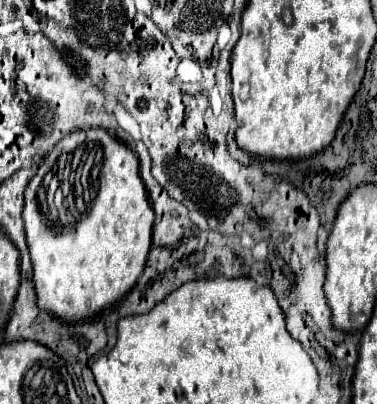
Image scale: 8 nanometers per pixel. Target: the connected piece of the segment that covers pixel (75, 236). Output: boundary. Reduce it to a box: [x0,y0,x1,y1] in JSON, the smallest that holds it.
[23,128,155,322]

